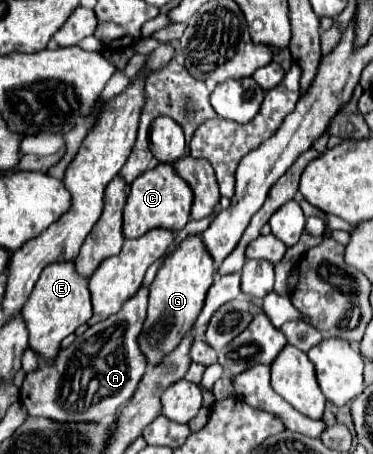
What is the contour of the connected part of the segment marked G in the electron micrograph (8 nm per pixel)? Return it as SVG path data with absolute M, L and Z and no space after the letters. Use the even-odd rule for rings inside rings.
M201 233L175 243L169 253L163 257L163 263L155 275L155 281L149 287L149 309L143 333L139 337L139 345L149 363L159 363L161 357L171 353L185 333L193 327L199 309L203 309L203 297L213 283L217 267L213 257L209 255Z

